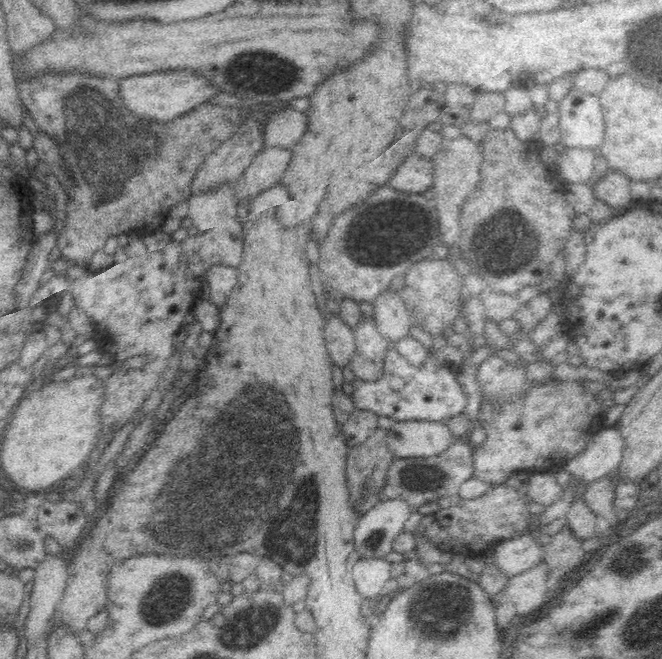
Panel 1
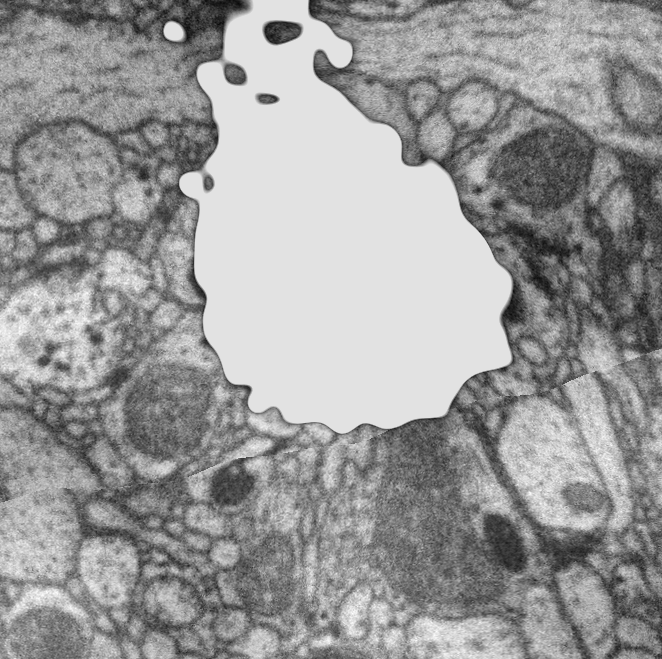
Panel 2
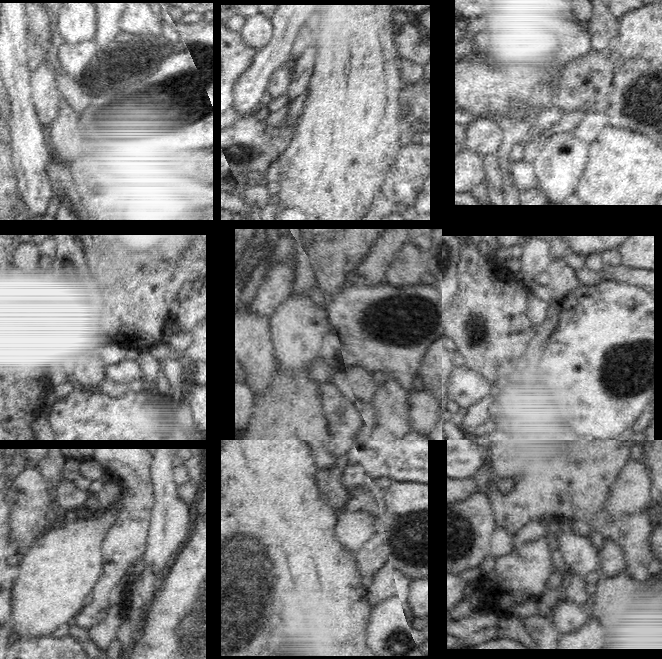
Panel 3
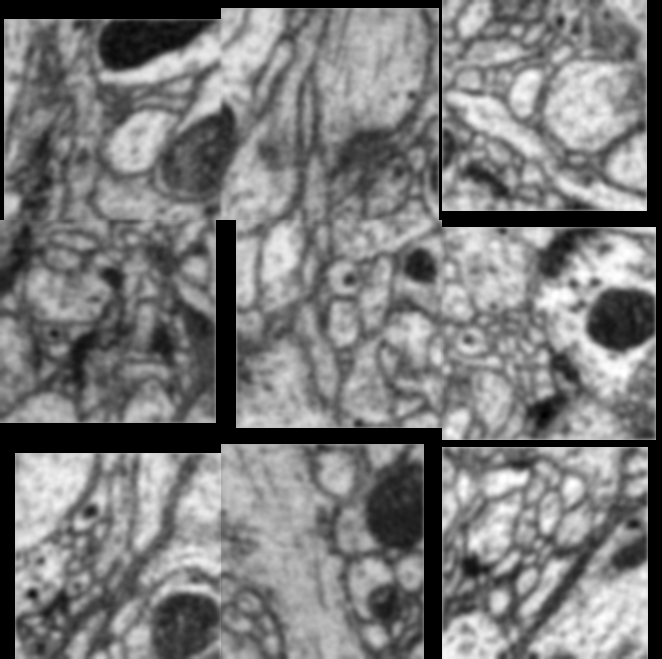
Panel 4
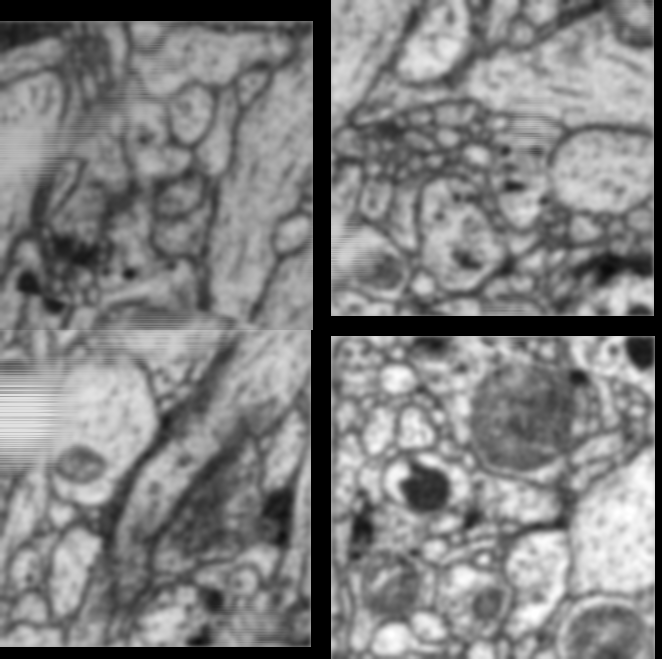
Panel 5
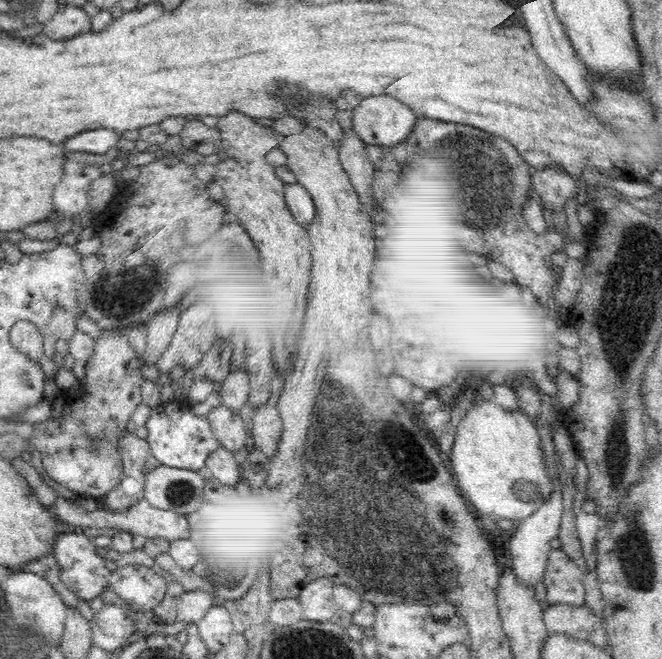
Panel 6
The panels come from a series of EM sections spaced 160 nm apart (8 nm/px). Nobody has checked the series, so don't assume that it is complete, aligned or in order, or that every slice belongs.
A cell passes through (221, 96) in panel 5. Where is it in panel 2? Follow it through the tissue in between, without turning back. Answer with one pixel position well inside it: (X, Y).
(436, 140)

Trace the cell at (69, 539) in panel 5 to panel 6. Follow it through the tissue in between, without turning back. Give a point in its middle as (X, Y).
(521, 615)

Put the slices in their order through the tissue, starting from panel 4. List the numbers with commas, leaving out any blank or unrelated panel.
4, 3, 1, 6, 2, 5

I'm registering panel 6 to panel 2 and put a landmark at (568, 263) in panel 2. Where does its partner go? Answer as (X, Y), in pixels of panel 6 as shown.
(500, 263)

